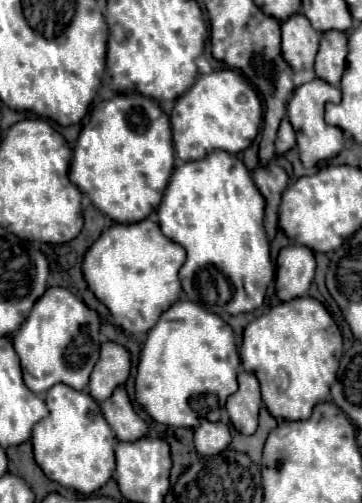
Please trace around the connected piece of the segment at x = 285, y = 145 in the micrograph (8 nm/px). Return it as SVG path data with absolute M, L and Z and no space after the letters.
M287 118L281 120L281 126L279 126L279 134L277 134L277 140L275 140L275 152L277 154L285 154L289 152L291 148L295 148L295 132L293 132L293 126Z

